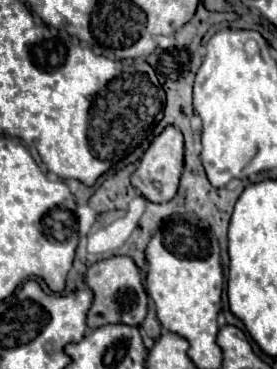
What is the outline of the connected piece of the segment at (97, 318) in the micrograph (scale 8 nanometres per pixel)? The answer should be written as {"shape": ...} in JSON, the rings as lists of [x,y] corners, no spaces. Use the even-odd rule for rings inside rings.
{"shape":[[[113,256],[101,262],[95,262],[87,274],[85,284],[93,292],[93,304],[87,314],[87,326],[91,330],[105,324],[127,324],[139,326],[147,316],[147,294],[141,284],[141,272],[129,256]]]}

